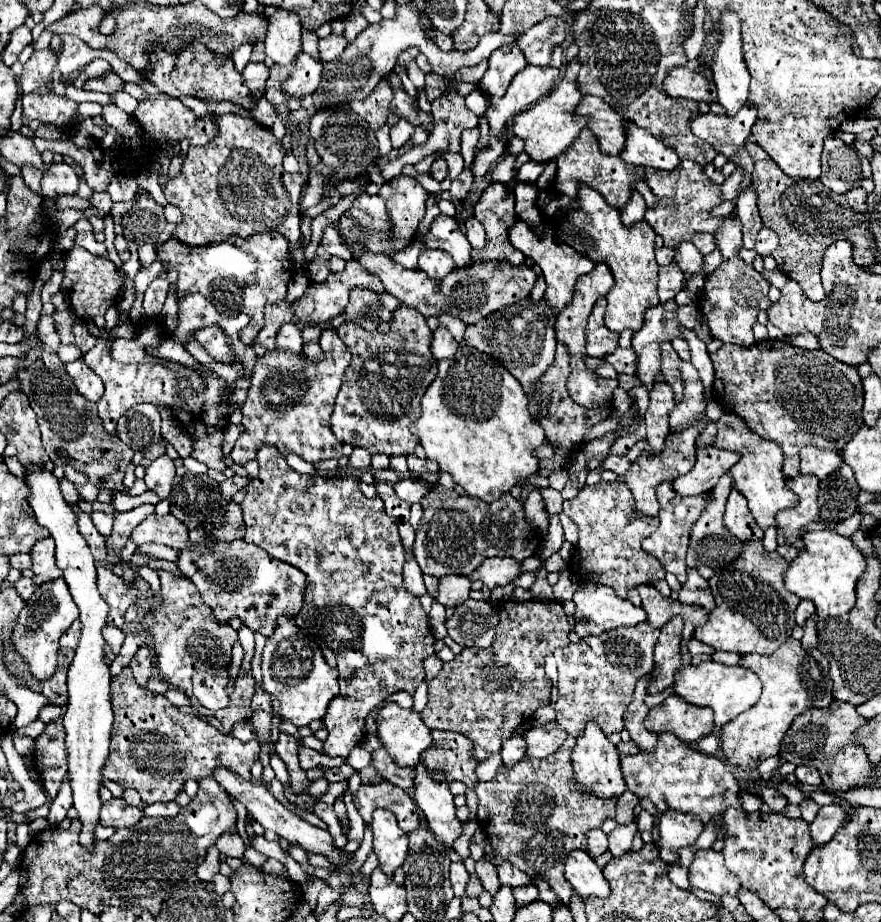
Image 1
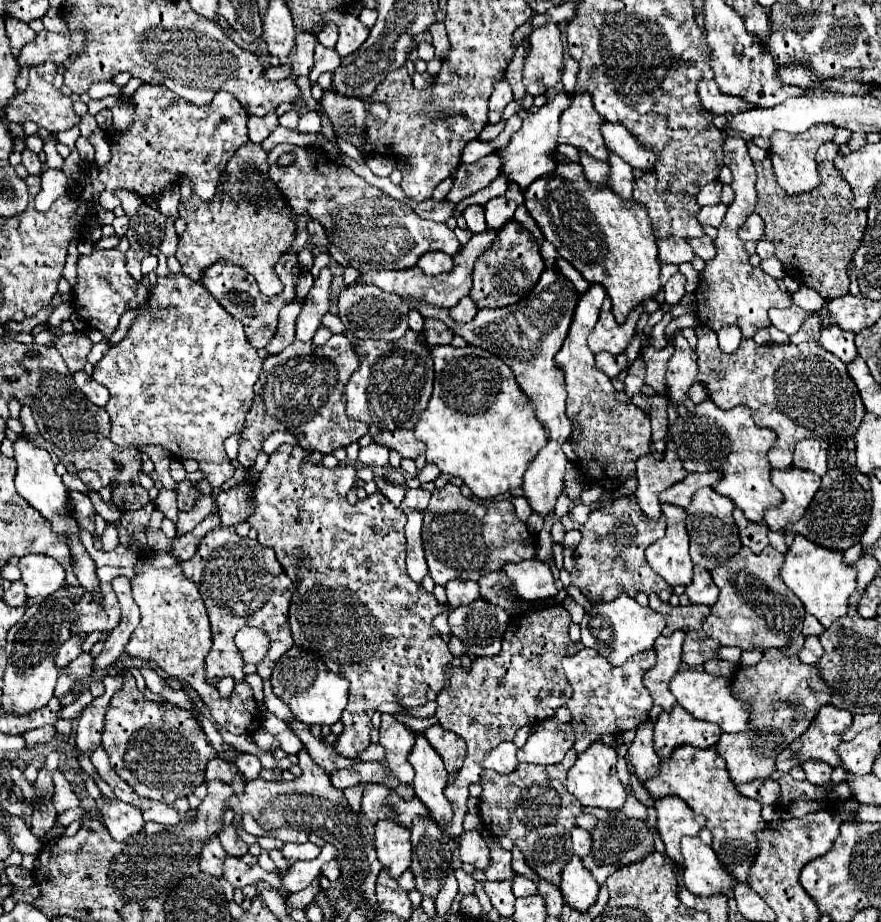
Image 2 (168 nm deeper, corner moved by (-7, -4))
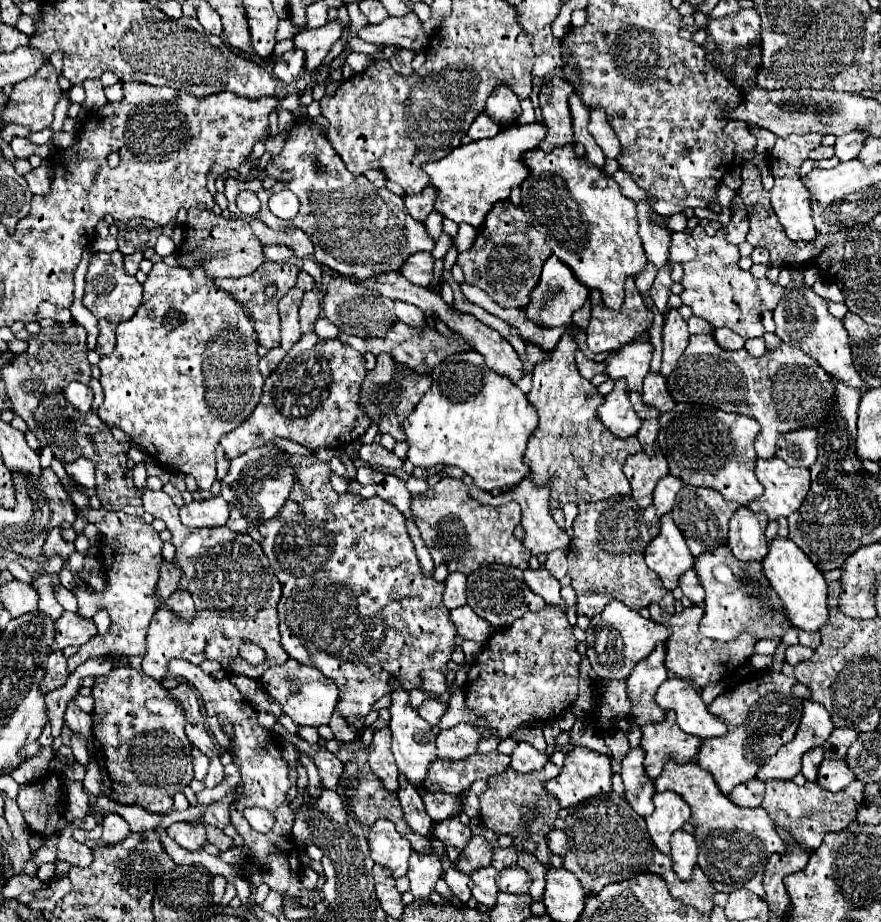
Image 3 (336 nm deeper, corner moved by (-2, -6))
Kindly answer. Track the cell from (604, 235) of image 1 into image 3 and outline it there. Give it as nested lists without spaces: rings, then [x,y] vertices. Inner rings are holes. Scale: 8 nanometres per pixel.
[[[574,144],[554,148],[550,154],[534,148],[530,154],[522,154],[522,160],[530,166],[530,174],[520,186],[528,222],[544,234],[554,256],[568,264],[582,284],[598,288],[604,304],[620,310],[624,280],[644,270],[648,262],[638,236],[636,204],[620,194],[612,178],[590,166],[584,156],[576,156]]]

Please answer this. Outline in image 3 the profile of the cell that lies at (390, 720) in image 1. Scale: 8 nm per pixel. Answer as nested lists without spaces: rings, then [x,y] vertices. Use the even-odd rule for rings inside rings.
[[[380,728],[374,734],[374,740],[370,744],[370,752],[368,752],[368,766],[370,770],[382,780],[382,786],[388,792],[396,792],[398,790],[398,768],[390,750],[390,730],[388,728]]]

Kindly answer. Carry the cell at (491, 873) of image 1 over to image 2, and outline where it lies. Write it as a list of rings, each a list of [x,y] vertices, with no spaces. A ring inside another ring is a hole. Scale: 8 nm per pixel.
[[[463,832],[461,844],[459,844],[459,856],[463,862],[473,864],[477,870],[485,872],[487,862],[491,862],[491,854],[487,848],[487,842],[479,832]]]

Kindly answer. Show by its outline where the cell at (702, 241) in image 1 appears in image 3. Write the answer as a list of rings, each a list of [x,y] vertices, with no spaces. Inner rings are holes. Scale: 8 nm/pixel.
[[[672,232],[670,234],[672,244],[670,244],[670,264],[684,264],[696,258],[696,242],[688,232]]]

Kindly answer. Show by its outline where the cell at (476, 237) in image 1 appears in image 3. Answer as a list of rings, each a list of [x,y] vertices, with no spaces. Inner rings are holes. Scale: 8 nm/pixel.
[[[542,122],[526,126],[516,124],[506,130],[500,130],[498,136],[490,140],[478,140],[466,146],[458,146],[442,160],[422,164],[422,170],[430,178],[430,186],[436,190],[434,210],[456,224],[466,222],[470,226],[482,226],[492,204],[498,200],[506,200],[510,196],[512,186],[522,184],[522,178],[526,178],[528,168],[520,156],[526,150],[538,148],[544,136],[546,126]]]

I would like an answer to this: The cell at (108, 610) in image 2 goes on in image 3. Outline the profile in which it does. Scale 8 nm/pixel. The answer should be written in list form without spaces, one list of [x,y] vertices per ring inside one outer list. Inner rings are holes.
[[[64,612],[54,622],[54,644],[50,646],[52,652],[62,650],[66,646],[82,646],[96,634],[96,626],[92,620],[86,620],[78,614]]]

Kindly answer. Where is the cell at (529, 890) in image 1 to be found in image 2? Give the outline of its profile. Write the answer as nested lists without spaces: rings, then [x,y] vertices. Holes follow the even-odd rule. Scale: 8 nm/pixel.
[[[517,876],[517,878],[513,880],[513,894],[515,894],[515,898],[535,896],[535,892],[537,892],[537,886],[535,886],[531,880],[527,880],[527,878],[523,878],[523,876]]]

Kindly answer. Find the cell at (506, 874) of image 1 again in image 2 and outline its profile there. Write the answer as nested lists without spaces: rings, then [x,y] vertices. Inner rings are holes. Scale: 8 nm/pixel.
[[[489,844],[491,864],[485,872],[487,880],[513,880],[517,874],[511,870],[511,852],[499,848],[499,844]]]

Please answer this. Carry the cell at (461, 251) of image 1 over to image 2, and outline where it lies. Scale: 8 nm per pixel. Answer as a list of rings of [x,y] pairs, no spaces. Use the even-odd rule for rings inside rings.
[[[277,144],[269,152],[269,172],[279,190],[283,192],[287,204],[293,208],[293,214],[299,216],[307,210],[311,218],[317,218],[329,236],[329,254],[341,264],[341,266],[353,266],[355,270],[369,270],[369,268],[383,268],[383,270],[403,270],[417,264],[419,256],[431,250],[441,250],[449,256],[457,256],[461,252],[461,244],[455,236],[455,232],[443,224],[433,220],[419,218],[407,204],[385,196],[379,188],[369,186],[363,178],[353,174],[351,170],[337,170],[325,152],[313,150],[313,148],[299,148],[291,144]],[[283,154],[295,154],[295,160],[291,166],[283,168],[279,166],[279,158]]]

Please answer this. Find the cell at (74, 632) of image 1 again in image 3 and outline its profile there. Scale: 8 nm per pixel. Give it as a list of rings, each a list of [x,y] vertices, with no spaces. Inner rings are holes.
[[[54,652],[48,656],[48,666],[46,666],[46,674],[42,678],[42,686],[40,690],[44,694],[52,692],[52,690],[58,690],[60,686],[66,684],[68,680],[68,670],[66,670],[66,658],[62,656],[62,652]]]

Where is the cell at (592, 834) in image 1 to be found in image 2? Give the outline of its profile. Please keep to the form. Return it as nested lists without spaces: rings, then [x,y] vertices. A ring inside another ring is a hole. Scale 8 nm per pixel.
[[[573,828],[571,832],[571,840],[573,840],[573,850],[579,858],[585,858],[591,854],[591,832],[585,828]]]

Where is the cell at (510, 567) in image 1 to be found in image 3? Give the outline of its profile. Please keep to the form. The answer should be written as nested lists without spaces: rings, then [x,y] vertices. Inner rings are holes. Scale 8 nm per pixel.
[[[538,568],[538,570],[524,570],[524,580],[530,586],[530,590],[538,596],[542,596],[546,600],[546,604],[550,606],[558,606],[560,610],[568,610],[564,598],[560,596],[560,582],[546,570],[546,568]]]

